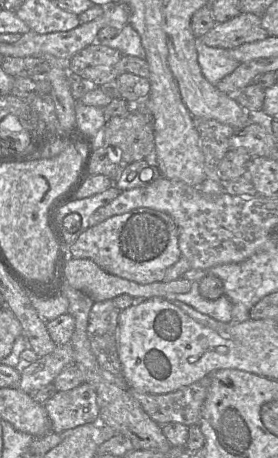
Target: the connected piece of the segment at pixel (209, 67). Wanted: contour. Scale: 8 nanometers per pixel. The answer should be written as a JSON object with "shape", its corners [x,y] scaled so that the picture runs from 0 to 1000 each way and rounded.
{"shape":[[[709,85],[705,109],[727,162],[770,188],[809,166],[838,157],[860,142],[860,135],[827,120],[827,107],[752,103],[719,85]]]}

